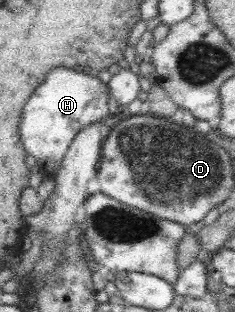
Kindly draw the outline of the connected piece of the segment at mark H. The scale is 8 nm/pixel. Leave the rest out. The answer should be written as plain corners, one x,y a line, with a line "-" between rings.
55,67
45,76
45,81
27,101
21,123
19,136
27,155
37,160
36,166
43,176
54,177
69,146
79,131
95,122
105,122
109,116
108,84
104,84
93,73
85,74
79,68

